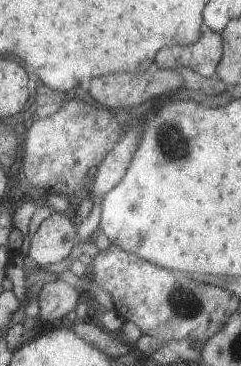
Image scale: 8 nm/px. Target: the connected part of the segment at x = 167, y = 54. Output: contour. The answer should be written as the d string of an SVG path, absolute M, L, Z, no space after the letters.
M204 28L199 40L186 47L170 46L157 52L155 68L174 71L178 66L187 67L205 78L216 76L217 65L223 56L221 33Z

